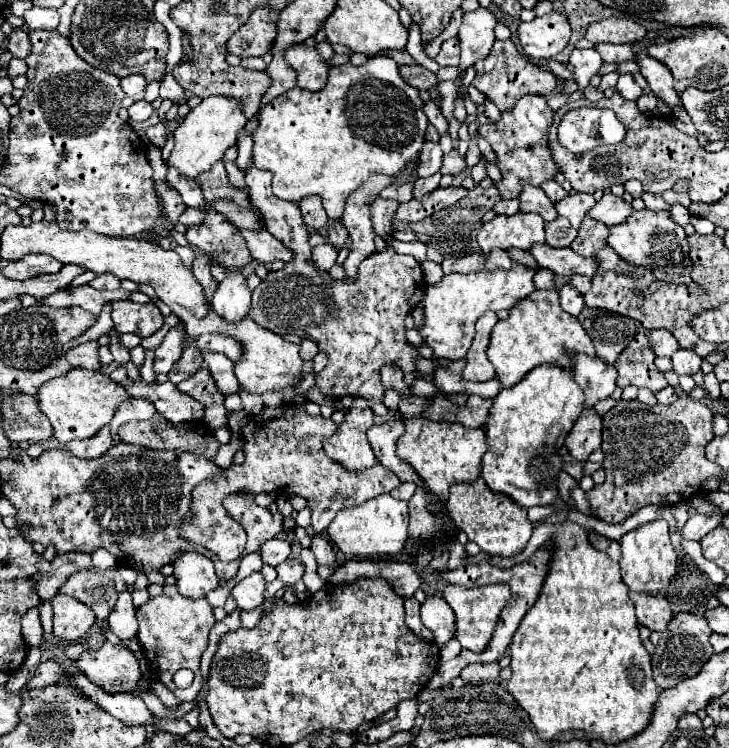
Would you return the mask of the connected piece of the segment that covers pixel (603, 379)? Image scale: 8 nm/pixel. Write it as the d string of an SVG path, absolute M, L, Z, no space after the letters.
M582 352L570 358L570 370L556 364L536 366L522 382L508 390L500 390L494 398L490 418L486 420L490 448L482 458L482 478L494 492L506 494L522 508L548 506L558 498L556 478L562 470L558 450L564 446L564 436L568 436L584 408L592 408L616 388L618 372L602 358L590 358Z

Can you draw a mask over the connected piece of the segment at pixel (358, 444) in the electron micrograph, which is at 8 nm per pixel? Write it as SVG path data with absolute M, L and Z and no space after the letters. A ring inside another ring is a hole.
M356 398L354 404L346 410L342 424L336 434L324 440L324 452L352 470L364 470L378 464L370 442L366 440L366 430L374 424L374 412L366 400Z

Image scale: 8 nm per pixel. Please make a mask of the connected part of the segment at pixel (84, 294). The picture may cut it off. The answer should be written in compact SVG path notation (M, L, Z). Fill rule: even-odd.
M78 286L78 288L68 288L68 290L60 290L48 298L37 299L37 303L50 304L56 308L66 308L66 306L80 306L88 312L92 312L94 316L100 314L102 306L106 302L110 302L111 298L115 301L126 300L131 295L130 292L122 288L118 290L94 290L92 286Z

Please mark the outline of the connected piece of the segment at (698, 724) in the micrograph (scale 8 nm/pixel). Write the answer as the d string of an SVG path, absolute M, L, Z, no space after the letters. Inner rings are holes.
M686 714L678 720L680 730L692 730L692 728L702 728L702 720L696 714Z

